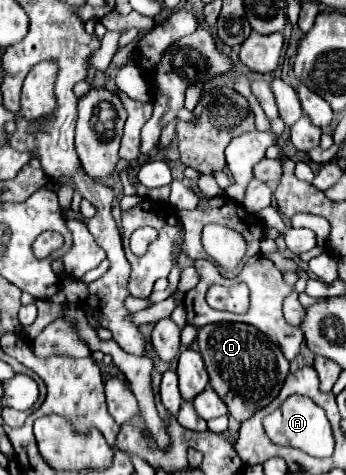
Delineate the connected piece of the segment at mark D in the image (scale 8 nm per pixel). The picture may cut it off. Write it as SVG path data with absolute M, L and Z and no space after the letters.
M214 322L198 328L196 342L210 376L210 386L228 406L228 414L238 422L248 420L278 396L288 376L290 362L258 328L250 324Z

